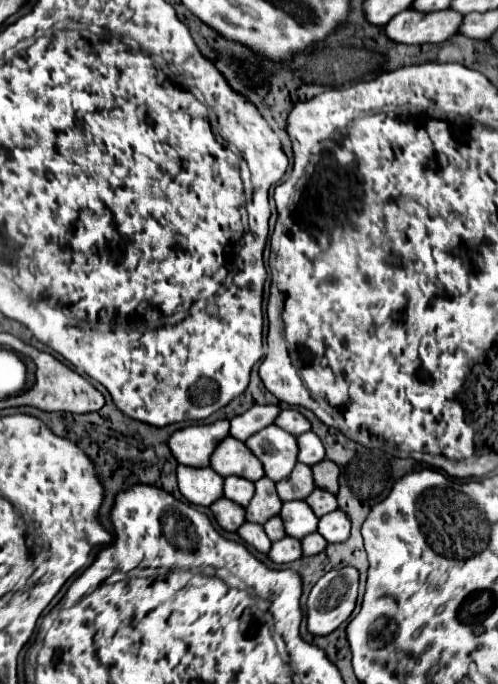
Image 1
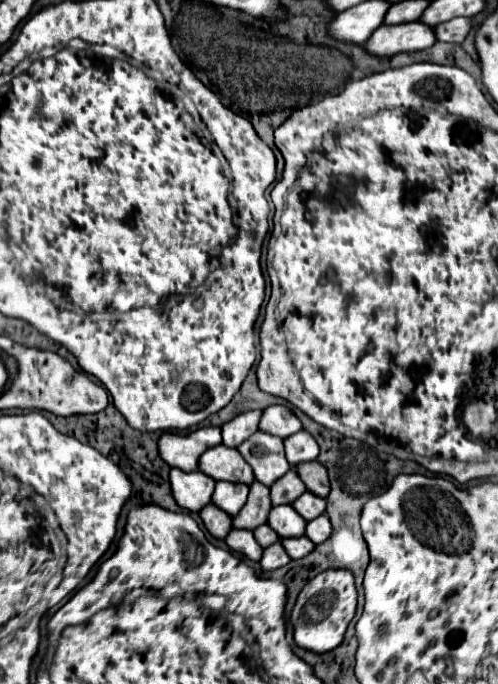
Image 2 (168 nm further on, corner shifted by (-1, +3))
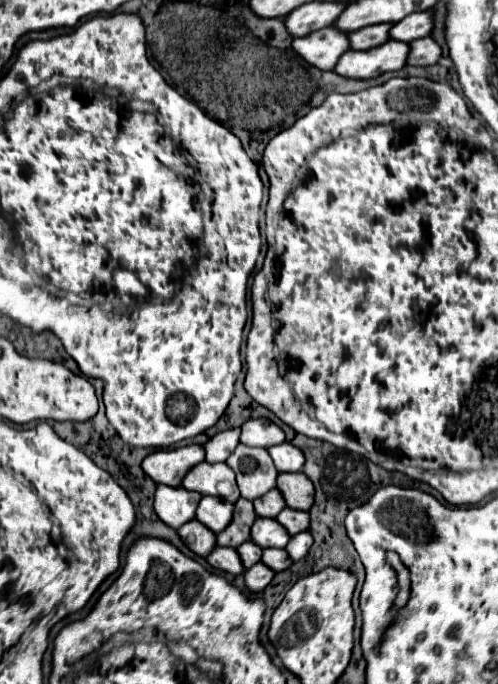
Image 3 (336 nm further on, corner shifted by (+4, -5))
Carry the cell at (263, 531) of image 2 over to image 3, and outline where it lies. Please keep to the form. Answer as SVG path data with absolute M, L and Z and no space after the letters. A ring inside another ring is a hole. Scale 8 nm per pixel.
M252 540L244 542L244 544L238 546L236 550L238 550L238 554L242 556L246 570L248 570L250 566L254 566L256 562L260 562L260 558L262 558L262 548L258 548L258 544L254 544Z

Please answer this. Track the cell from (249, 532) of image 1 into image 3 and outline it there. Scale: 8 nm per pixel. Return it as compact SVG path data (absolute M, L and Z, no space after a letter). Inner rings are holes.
M218 546L212 550L212 554L206 558L214 568L218 570L224 570L224 572L230 572L230 574L244 574L246 568L242 564L242 558L238 556L238 550L236 548L230 548L230 546Z

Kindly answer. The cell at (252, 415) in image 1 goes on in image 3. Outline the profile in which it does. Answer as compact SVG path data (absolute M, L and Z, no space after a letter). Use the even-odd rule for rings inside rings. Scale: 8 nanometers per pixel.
M228 428L224 432L218 432L204 444L206 460L208 462L226 462L226 458L234 452L234 448L238 444L240 444L240 428Z

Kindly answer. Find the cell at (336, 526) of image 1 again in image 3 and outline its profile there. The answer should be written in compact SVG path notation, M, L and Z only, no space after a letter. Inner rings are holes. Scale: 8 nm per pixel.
M306 530L306 532L298 534L298 536L294 536L294 538L288 542L286 550L288 550L288 554L290 554L292 560L302 560L302 558L308 554L308 550L310 550L312 544L314 544L314 538L312 538L312 534Z

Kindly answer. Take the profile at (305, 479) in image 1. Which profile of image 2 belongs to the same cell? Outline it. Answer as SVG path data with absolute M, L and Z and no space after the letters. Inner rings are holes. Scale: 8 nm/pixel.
M289 470L269 490L271 490L271 504L281 506L281 504L291 504L291 500L299 498L305 492L305 486L297 476L297 472Z

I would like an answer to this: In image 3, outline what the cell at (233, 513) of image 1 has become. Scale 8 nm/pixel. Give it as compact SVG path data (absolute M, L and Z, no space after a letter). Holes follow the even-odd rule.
M198 520L186 522L184 526L180 526L178 532L180 532L182 540L186 540L190 550L196 552L198 556L206 558L212 552L212 548L216 546L216 534Z

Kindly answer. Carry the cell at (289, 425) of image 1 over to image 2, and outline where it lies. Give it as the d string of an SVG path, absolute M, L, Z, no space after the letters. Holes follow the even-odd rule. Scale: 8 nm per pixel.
M269 406L261 414L259 430L279 438L287 438L301 430L301 422L287 406Z

